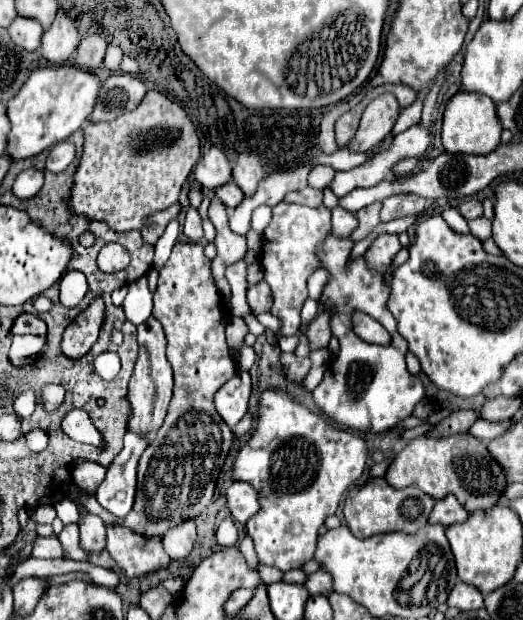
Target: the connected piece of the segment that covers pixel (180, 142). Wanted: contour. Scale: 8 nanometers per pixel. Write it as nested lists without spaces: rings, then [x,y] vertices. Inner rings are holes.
[[[148,91],[142,103],[122,117],[110,123],[86,123],[84,131],[84,151],[80,163],[74,173],[72,195],[68,199],[68,207],[72,213],[82,215],[90,221],[102,221],[116,233],[126,231],[142,231],[148,217],[168,209],[178,203],[180,191],[192,171],[192,167],[200,159],[200,139],[186,111],[170,101],[160,91]]]

